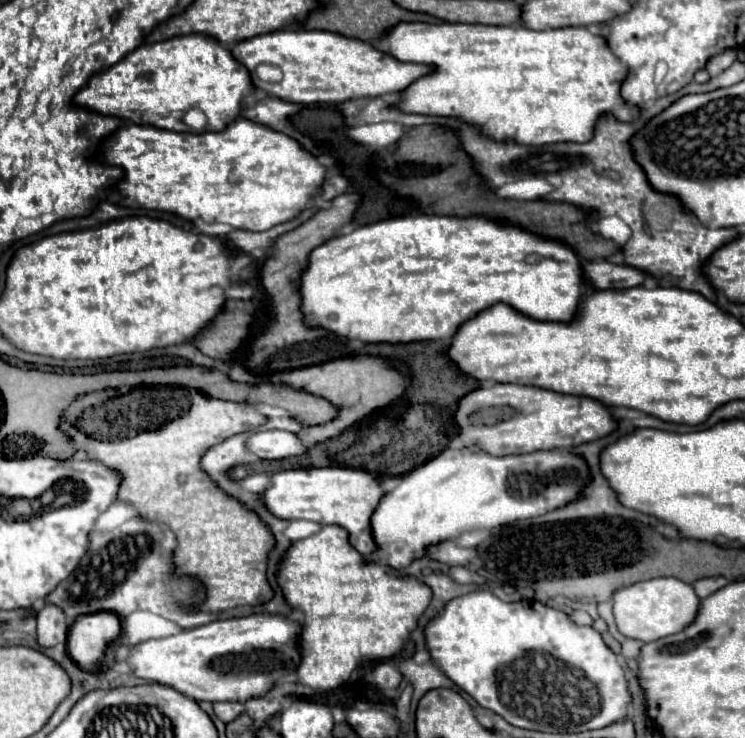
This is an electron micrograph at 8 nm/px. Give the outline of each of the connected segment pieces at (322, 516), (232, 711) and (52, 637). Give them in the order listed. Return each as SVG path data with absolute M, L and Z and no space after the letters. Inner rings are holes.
M301 468L273 474L273 486L265 490L267 508L283 520L313 520L319 524L337 524L351 536L351 544L367 558L377 550L371 532L371 514L385 496L383 478L355 468Z
M213 702L213 712L219 720L231 722L243 712L243 704L241 702Z
M55 604L41 606L37 614L37 634L41 646L55 646L61 640L67 640L67 616L65 612Z

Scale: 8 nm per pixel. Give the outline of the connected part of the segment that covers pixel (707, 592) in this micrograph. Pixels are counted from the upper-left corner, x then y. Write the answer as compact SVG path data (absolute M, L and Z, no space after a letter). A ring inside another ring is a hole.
M719 576L719 578L703 578L703 580L697 580L693 586L695 586L697 596L703 600L703 598L711 596L713 592L717 592L719 588L723 588L727 584L729 584L729 580L723 578L723 576Z

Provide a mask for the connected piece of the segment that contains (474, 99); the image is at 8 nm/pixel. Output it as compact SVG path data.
M403 22L403 26L395 26L395 30L391 30L391 34L387 34L387 38L377 42L377 48L395 56L401 62L419 62L419 64L435 64L437 70L419 78L417 82L413 82L405 92L403 92L403 100L397 104L403 112L411 112L411 114L433 114L433 116L459 116L465 122L477 126L479 130L483 130L483 134L491 134L491 138L515 138L515 142L523 142L527 146L541 146L541 144L555 144L555 142L589 142L593 138L593 130L595 124L601 116L611 114L615 116L619 122L633 122L639 118L641 108L627 104L621 96L621 84L625 82L627 74L629 74L629 66L615 56L609 50L607 38L593 34L589 28L549 28L549 30L531 30L525 26L483 26L483 24L425 24L425 22Z

